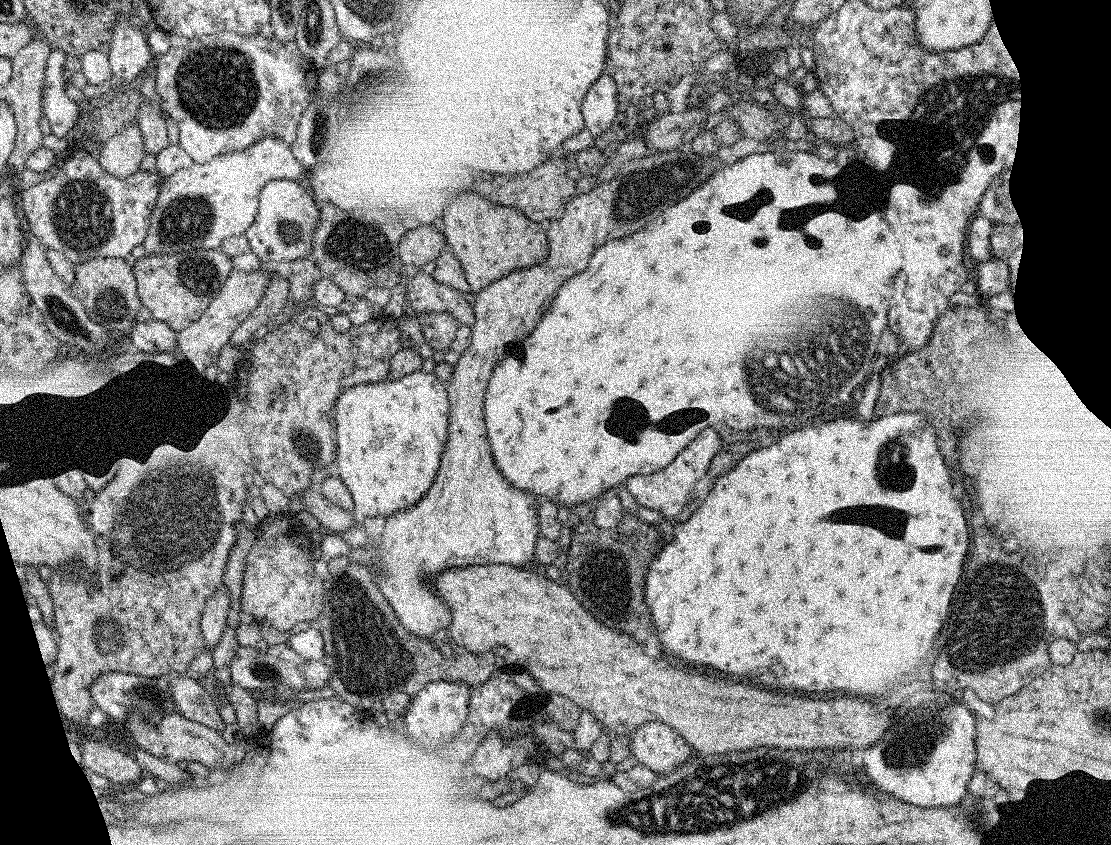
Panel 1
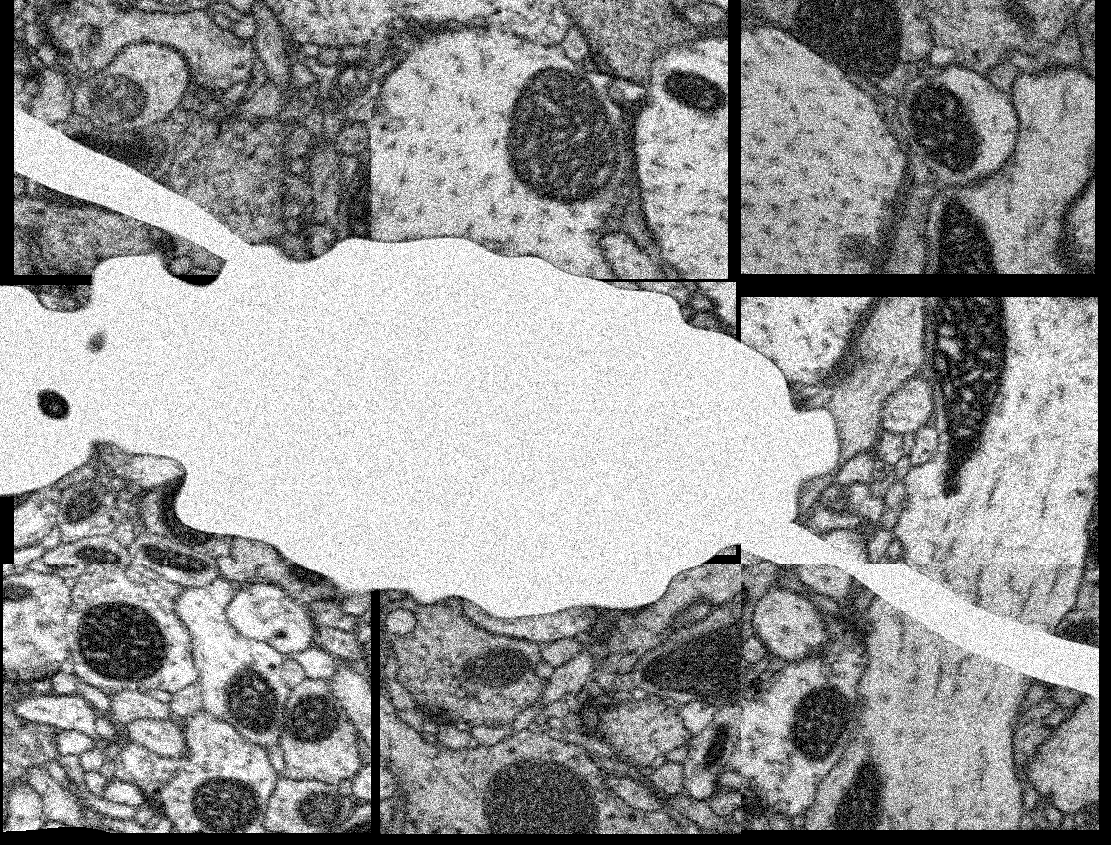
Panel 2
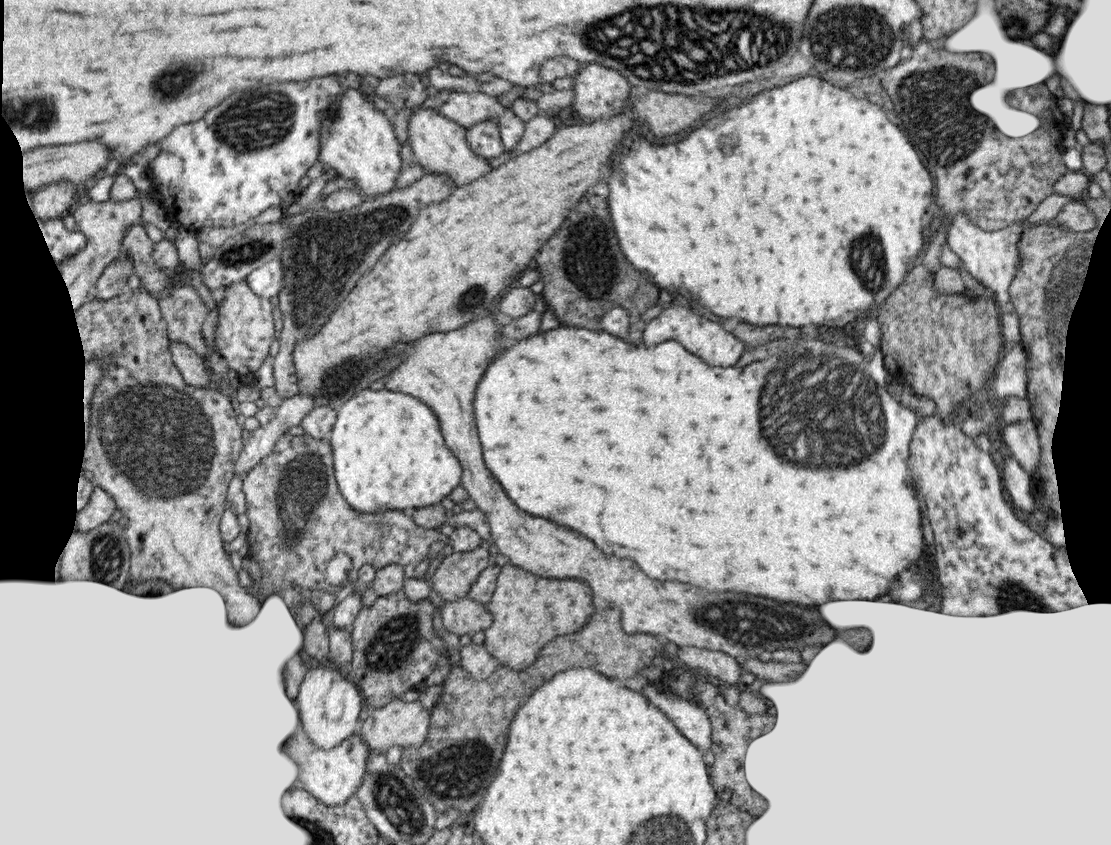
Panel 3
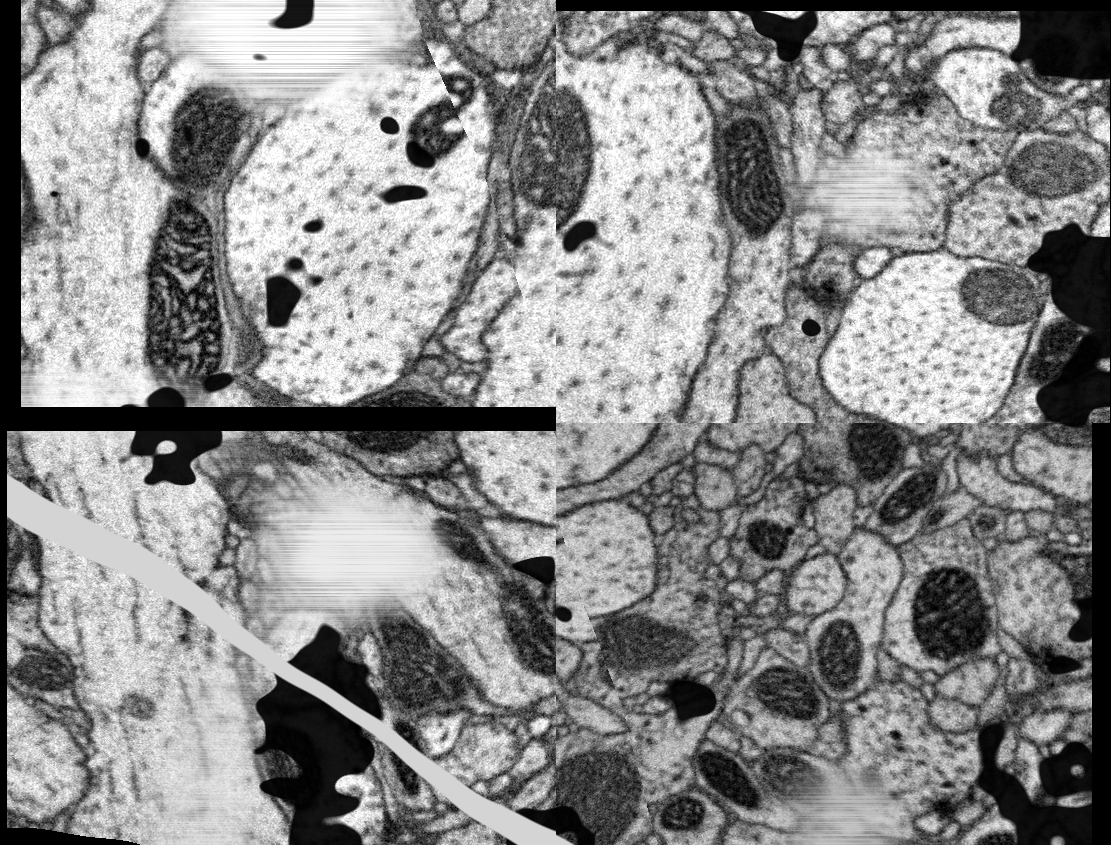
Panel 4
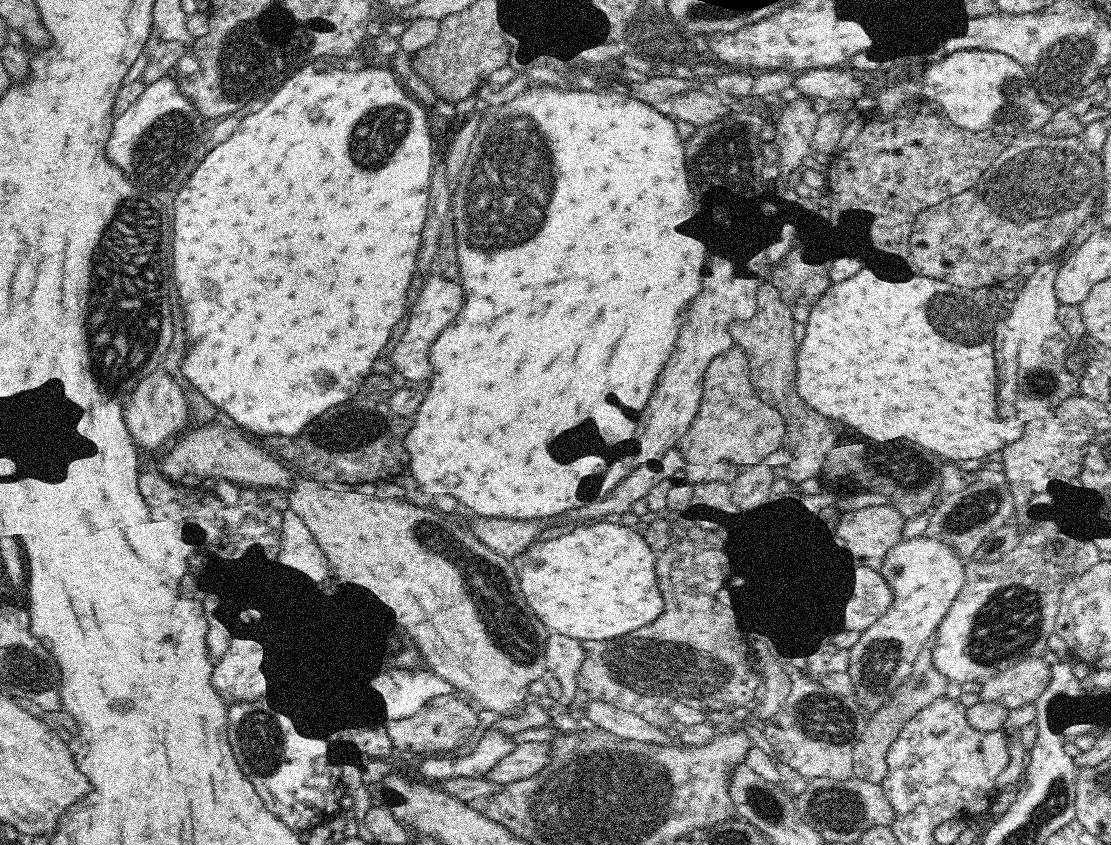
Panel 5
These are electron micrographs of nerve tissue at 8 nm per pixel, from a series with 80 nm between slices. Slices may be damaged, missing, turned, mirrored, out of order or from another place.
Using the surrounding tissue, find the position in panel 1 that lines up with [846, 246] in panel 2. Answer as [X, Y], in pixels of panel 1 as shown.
[776, 660]

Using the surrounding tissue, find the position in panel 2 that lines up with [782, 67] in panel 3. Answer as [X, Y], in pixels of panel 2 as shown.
[929, 193]

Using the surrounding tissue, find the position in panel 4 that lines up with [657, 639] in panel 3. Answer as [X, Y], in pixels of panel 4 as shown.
[788, 296]

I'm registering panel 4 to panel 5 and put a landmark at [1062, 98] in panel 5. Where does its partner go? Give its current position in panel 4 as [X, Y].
[1055, 90]

